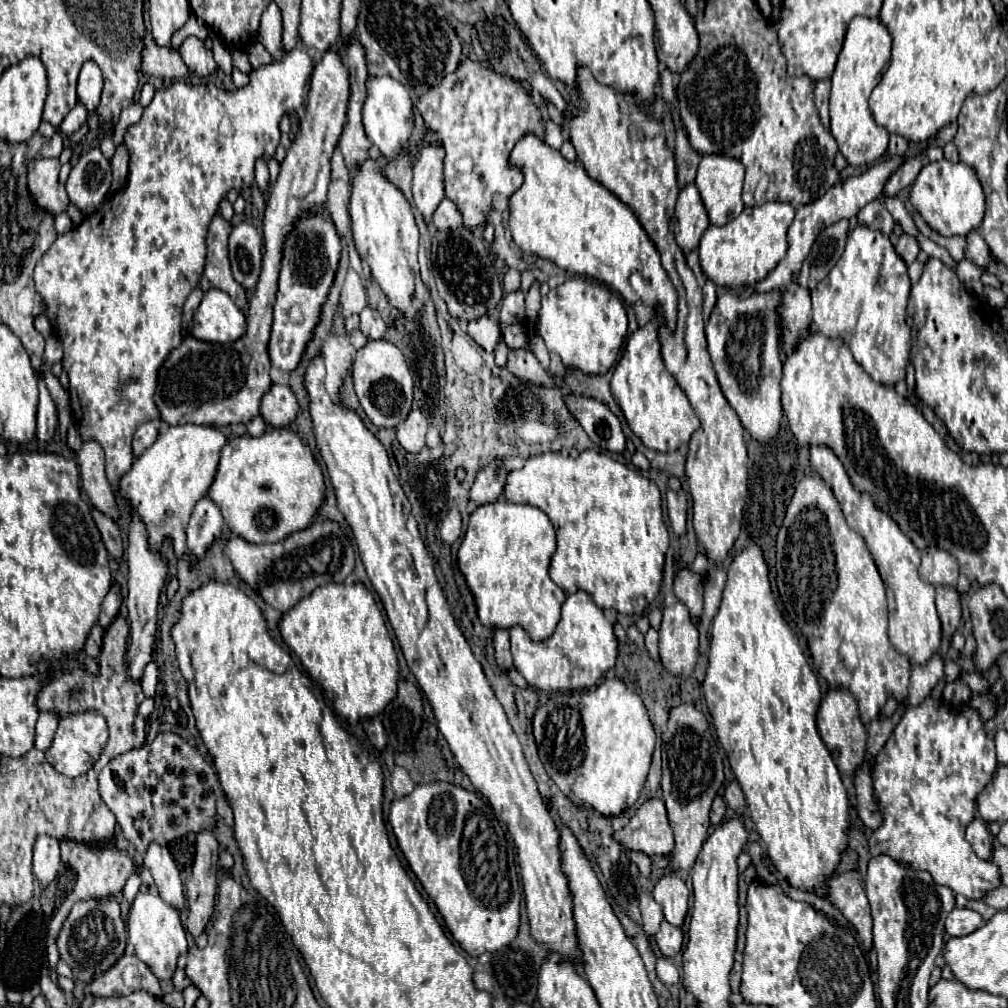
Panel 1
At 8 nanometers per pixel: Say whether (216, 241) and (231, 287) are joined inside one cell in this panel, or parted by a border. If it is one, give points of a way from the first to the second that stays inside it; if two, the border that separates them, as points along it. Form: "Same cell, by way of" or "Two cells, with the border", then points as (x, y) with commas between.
Same cell, by way of (221, 264)

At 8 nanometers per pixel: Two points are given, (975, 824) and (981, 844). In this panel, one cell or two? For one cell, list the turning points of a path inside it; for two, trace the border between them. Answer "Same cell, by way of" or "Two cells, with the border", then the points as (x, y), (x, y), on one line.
Same cell, by way of (977, 834)

